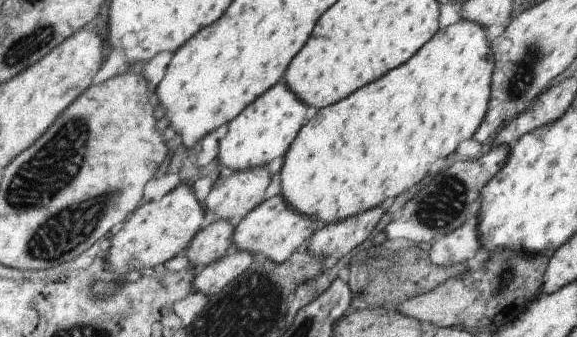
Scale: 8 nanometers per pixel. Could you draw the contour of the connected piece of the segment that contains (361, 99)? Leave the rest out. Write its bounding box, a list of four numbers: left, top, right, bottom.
[279,20,494,226]

